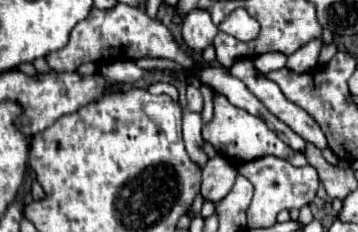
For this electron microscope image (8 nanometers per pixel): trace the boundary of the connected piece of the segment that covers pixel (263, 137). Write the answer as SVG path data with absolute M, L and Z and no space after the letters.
M213 92L213 106L215 106L213 120L203 126L203 140L209 142L217 152L227 156L229 160L237 160L237 162L231 162L231 164L237 166L237 164L243 164L243 162L249 162L249 160L255 160L255 158L261 158L261 156L267 156L267 154L279 156L279 158L291 162L293 166L303 166L305 164L305 156L301 152L289 150L289 146L285 146L277 138L277 134L271 132L265 126L265 122L261 118L251 116L249 112L235 108L223 94Z

